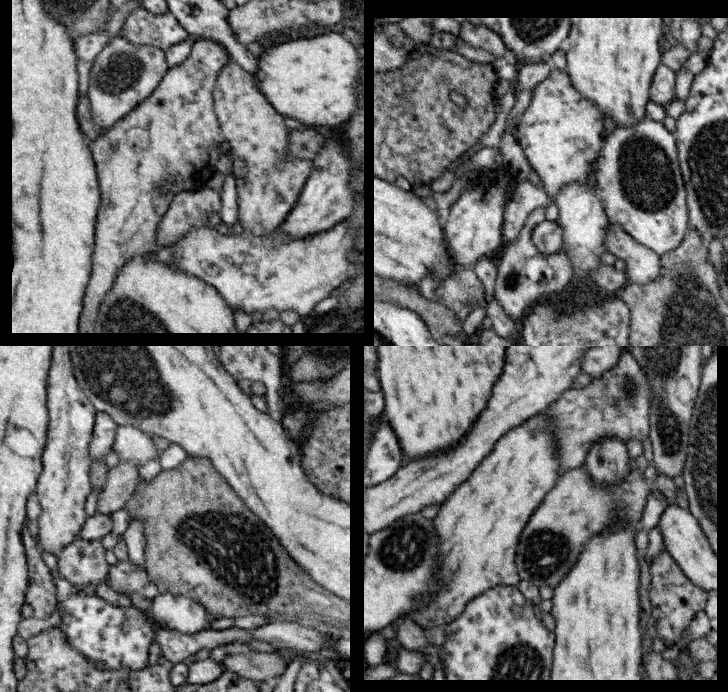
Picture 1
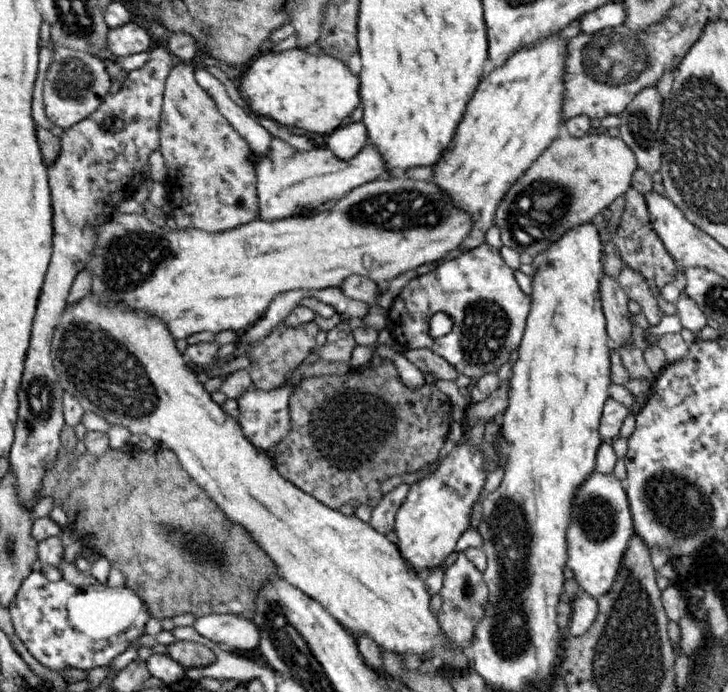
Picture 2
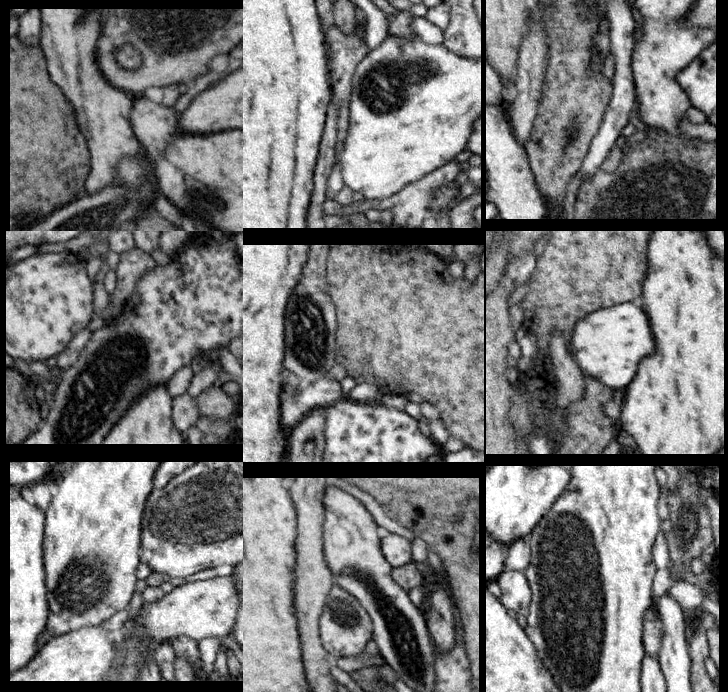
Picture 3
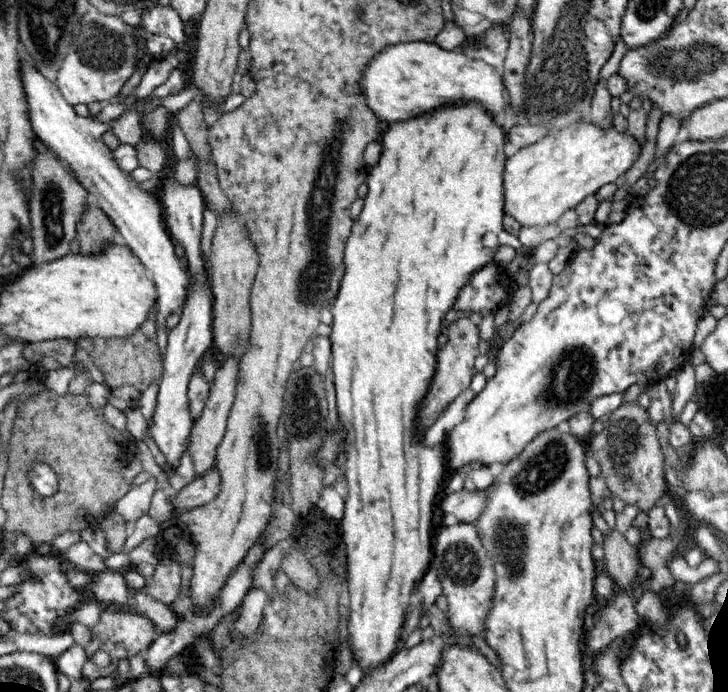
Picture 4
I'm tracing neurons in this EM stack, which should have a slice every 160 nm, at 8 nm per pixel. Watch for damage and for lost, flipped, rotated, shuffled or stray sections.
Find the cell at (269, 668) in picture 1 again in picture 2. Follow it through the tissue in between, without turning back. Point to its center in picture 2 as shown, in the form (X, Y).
(190, 655)

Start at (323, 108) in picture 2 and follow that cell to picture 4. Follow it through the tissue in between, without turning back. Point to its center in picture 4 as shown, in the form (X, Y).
(411, 78)

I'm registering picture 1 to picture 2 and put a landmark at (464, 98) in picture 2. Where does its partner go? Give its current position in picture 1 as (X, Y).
(490, 429)

